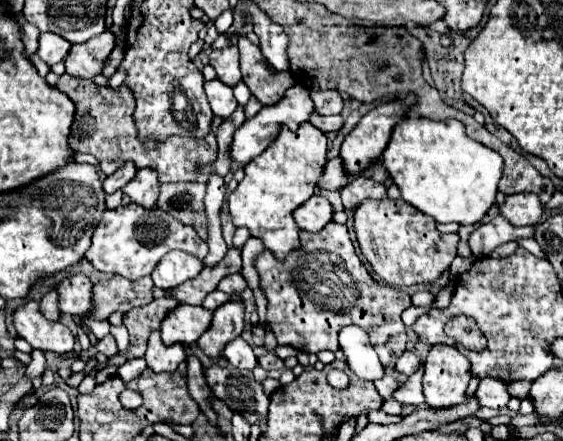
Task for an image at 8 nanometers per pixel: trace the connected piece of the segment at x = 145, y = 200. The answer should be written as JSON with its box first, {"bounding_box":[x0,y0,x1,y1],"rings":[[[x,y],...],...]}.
{"bounding_box":[123,168,159,208],"rings":[[[149,168],[137,170],[135,178],[123,186],[123,194],[127,194],[135,204],[153,208],[157,202],[157,196],[159,196],[157,172],[149,170]]]}

